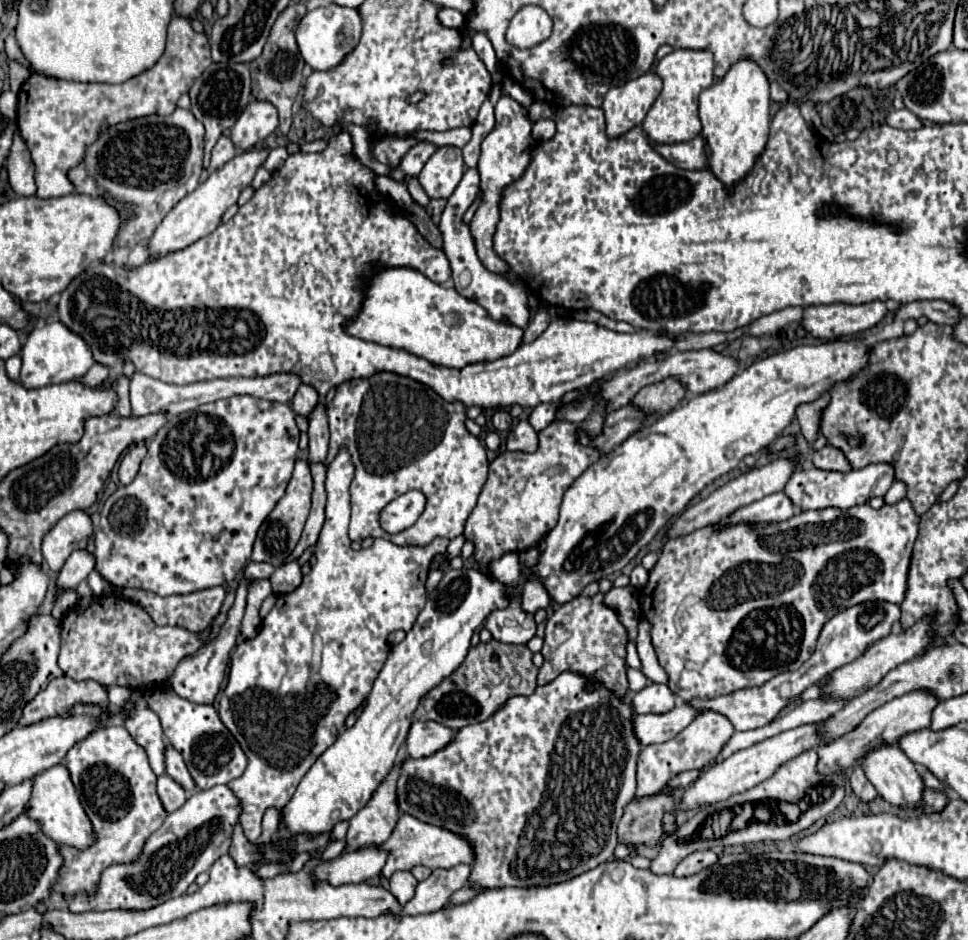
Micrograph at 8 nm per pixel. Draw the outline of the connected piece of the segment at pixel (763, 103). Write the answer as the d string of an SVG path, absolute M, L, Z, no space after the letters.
M742 58L730 66L724 78L716 80L710 88L706 88L700 94L700 120L702 120L702 136L708 142L708 162L710 162L710 172L714 172L722 182L728 186L738 182L742 174L748 174L754 168L754 158L762 154L762 146L766 146L768 138L768 124L770 124L770 84L762 68L750 60Z

